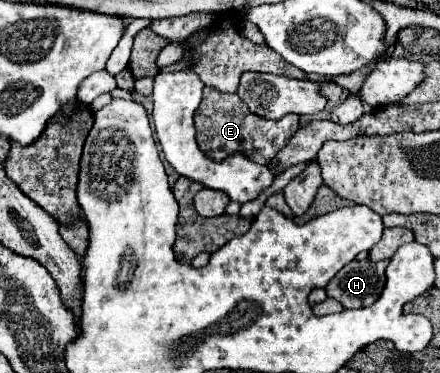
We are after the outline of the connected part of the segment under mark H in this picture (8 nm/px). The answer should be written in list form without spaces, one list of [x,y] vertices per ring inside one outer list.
[[[352,260],[326,286],[328,298],[338,300],[344,308],[362,308],[374,304],[382,294],[386,282],[384,276],[386,266],[388,264],[384,264],[384,260],[382,262]]]

